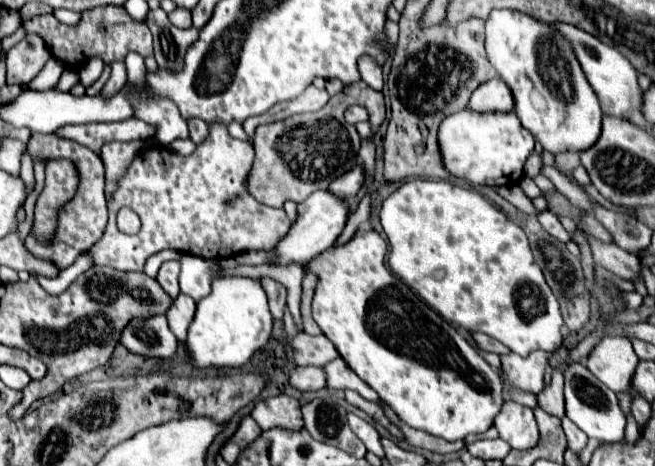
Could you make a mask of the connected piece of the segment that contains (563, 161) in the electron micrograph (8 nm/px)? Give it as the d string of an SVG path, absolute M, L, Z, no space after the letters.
M559 153L559 155L555 155L555 159L557 159L559 171L565 173L573 183L577 183L577 181L573 179L571 171L573 171L573 167L577 167L577 165L581 163L581 161L579 161L579 155L575 155L575 153Z

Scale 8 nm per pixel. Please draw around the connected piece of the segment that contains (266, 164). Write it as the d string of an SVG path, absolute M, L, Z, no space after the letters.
M357 81L331 97L329 105L317 113L293 115L271 125L259 125L253 137L255 163L247 179L247 189L251 195L269 207L283 207L283 203L289 199L301 203L313 191L327 189L333 179L349 171L359 161L361 139L353 127L349 131L349 125L343 119L343 111L349 105L361 105L369 111L369 123L379 127L385 121L385 109L381 107L381 101L383 93L373 91L363 81Z

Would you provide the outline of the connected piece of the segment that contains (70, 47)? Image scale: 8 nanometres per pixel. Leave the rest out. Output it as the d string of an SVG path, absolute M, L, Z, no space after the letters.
M107 5L107 7L95 7L83 13L79 25L63 25L53 15L39 15L29 21L23 21L23 29L27 35L39 35L49 51L55 51L55 59L61 61L65 67L79 71L83 63L91 57L103 59L103 63L111 65L113 61L123 61L129 51L139 53L141 57L153 55L151 45L151 31L143 21L135 21L127 15L123 7Z

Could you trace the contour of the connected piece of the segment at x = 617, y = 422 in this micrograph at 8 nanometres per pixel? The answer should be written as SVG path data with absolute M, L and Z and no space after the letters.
M571 363L565 371L565 411L587 437L597 439L599 443L617 443L625 437L627 419L619 407L617 395L607 385L599 383L599 379L581 363Z

